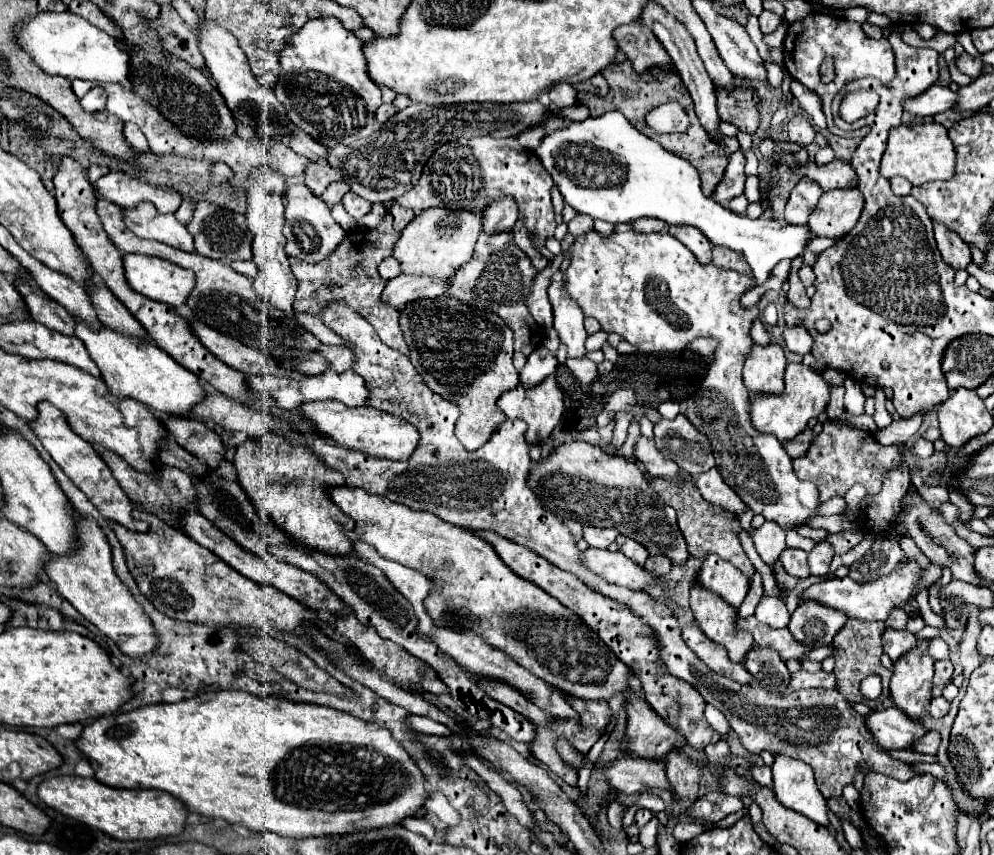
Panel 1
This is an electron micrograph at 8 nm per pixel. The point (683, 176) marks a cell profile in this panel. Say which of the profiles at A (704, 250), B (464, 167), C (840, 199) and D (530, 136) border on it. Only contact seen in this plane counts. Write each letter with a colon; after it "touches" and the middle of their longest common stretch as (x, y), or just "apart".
A: touches (694, 228)
B: touches (544, 167)
C: touches (810, 230)
D: touches (541, 139)

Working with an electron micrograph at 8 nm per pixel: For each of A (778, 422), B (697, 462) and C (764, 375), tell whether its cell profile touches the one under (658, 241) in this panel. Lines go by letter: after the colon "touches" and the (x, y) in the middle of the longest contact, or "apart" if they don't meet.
A: touches (755, 428)
B: touches (701, 433)
C: touches (742, 371)

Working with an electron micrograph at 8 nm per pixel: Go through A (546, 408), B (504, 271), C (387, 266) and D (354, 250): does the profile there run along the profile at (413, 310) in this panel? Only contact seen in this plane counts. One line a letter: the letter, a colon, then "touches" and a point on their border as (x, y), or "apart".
A: touches (500, 397)
B: touches (499, 317)
C: apart
D: touches (403, 334)

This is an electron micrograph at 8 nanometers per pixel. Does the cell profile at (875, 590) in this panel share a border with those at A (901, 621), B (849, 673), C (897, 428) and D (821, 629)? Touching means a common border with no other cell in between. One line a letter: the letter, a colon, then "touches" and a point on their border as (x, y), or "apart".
A: touches (890, 611)
B: touches (867, 620)
C: apart
D: touches (827, 605)

